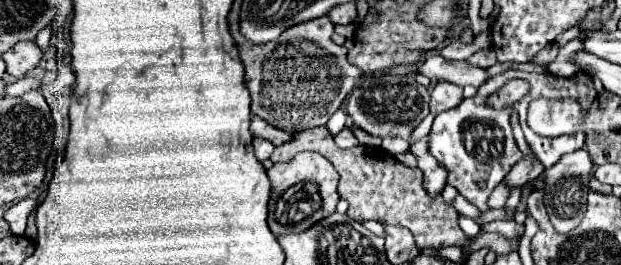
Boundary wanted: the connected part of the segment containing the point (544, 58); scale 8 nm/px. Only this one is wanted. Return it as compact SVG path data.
M552 42L552 44L548 44L546 48L542 48L542 50L532 58L532 62L538 64L538 66L548 66L556 56L558 56L558 44Z

